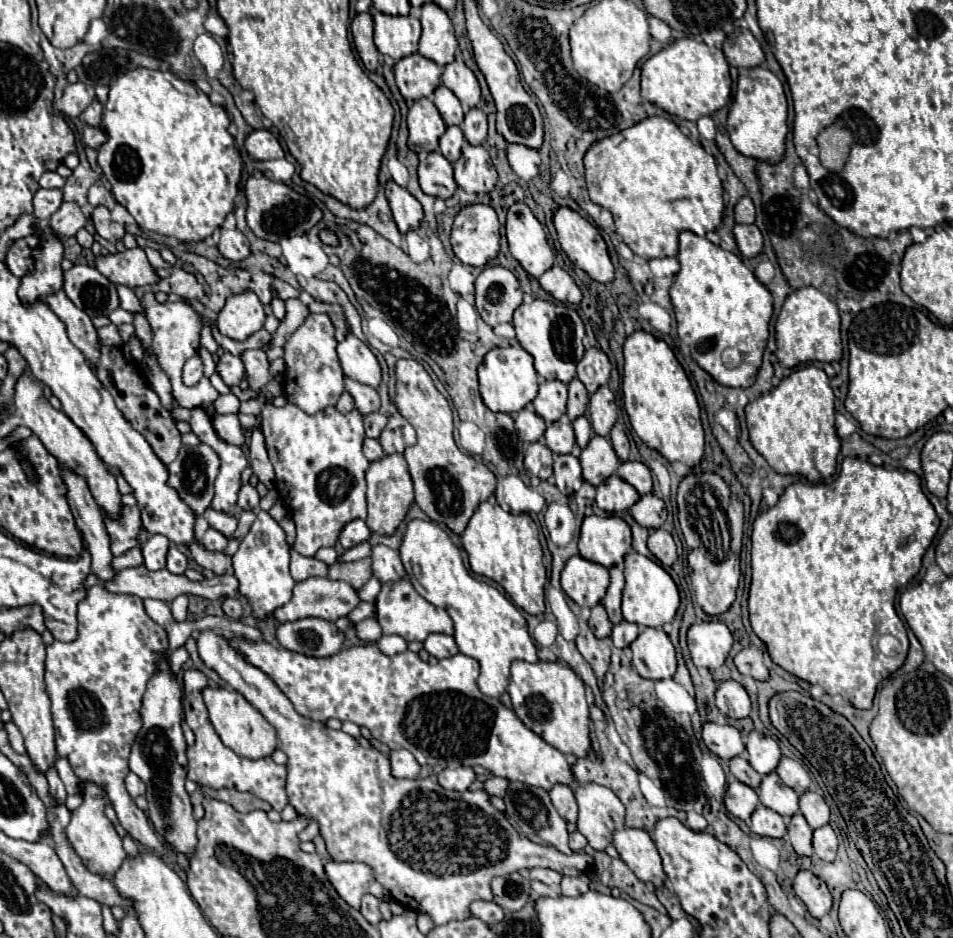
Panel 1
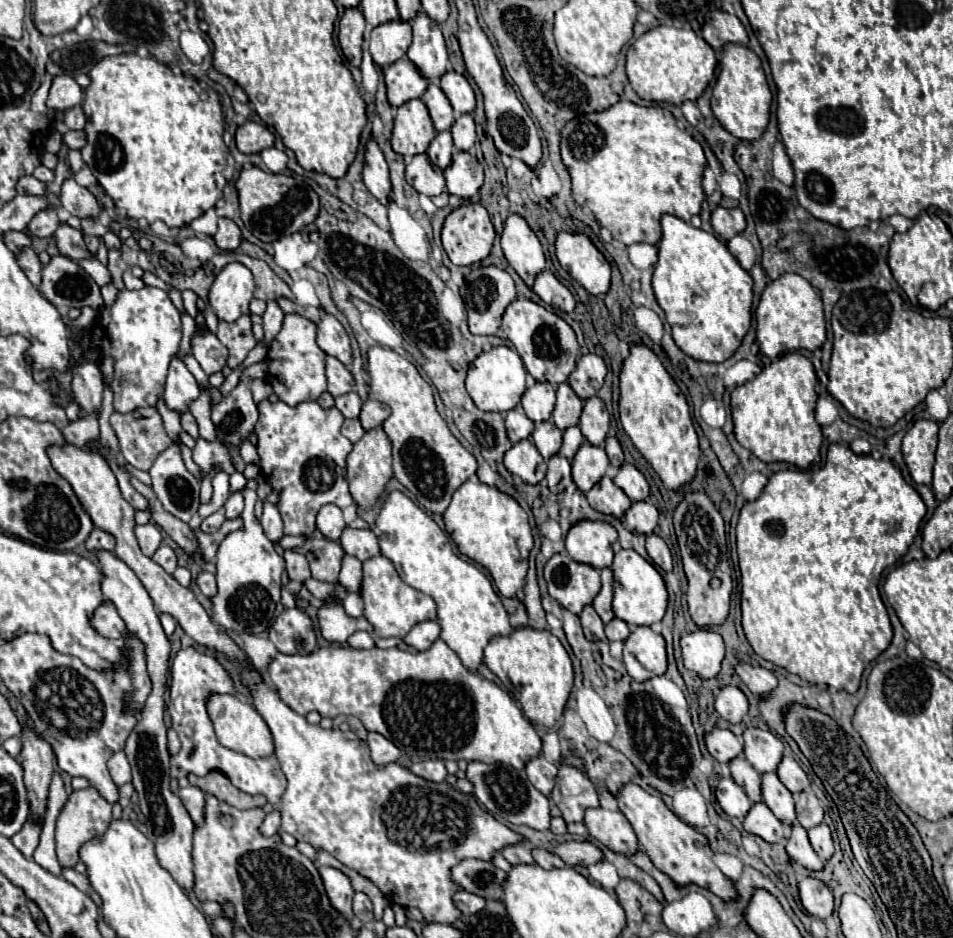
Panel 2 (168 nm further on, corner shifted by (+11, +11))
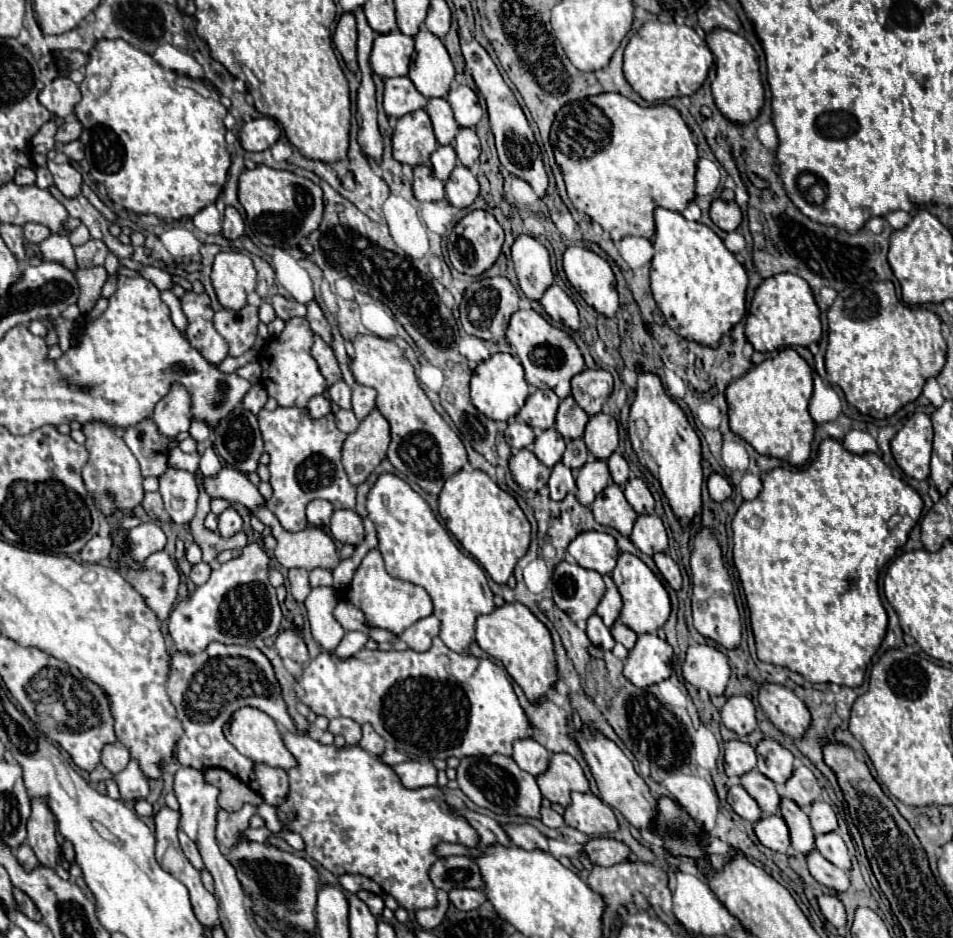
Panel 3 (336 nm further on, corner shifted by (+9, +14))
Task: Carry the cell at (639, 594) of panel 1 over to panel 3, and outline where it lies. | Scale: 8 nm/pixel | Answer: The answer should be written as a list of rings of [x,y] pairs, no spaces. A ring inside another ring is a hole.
[[[621,552],[617,558],[617,566],[611,572],[613,582],[619,588],[619,594],[623,596],[623,610],[619,620],[629,626],[631,630],[635,630],[637,634],[645,634],[645,632],[655,632],[659,630],[671,612],[671,604],[669,604],[669,594],[663,586],[663,582],[653,574],[653,570],[635,554],[629,552]]]

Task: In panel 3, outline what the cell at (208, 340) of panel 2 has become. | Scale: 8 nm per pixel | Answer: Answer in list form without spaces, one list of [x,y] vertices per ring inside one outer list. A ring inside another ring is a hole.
[[[187,292],[181,298],[183,312],[187,316],[187,340],[191,346],[213,366],[219,366],[219,362],[227,356],[227,342],[225,338],[213,328],[213,310],[209,296]]]

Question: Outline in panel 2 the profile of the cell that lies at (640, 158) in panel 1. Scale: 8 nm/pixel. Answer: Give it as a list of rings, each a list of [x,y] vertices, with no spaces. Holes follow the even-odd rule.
[[[619,101],[605,111],[575,117],[561,129],[561,159],[571,175],[575,203],[589,209],[601,227],[609,229],[613,239],[623,245],[641,241],[657,245],[661,239],[661,215],[671,213],[689,221],[701,211],[705,199],[701,189],[701,177],[707,165],[703,149],[689,133],[677,127],[673,113],[663,107],[641,107],[631,101]]]

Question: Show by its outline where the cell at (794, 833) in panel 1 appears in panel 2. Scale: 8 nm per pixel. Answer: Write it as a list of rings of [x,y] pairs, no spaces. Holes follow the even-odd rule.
[[[795,823],[791,827],[791,839],[785,843],[785,849],[787,849],[789,857],[795,863],[803,865],[805,869],[809,869],[809,871],[821,871],[823,869],[823,861],[813,851],[809,837],[807,837],[807,831],[799,823]]]

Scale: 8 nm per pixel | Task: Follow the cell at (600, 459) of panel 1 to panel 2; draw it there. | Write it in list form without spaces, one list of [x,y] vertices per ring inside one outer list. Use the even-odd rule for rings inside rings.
[[[587,441],[581,445],[573,459],[573,481],[581,493],[587,493],[609,467],[609,459],[603,447],[589,445]]]

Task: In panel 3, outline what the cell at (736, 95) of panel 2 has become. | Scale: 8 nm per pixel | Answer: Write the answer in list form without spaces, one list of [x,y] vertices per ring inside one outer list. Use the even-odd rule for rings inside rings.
[[[713,30],[711,34],[705,36],[705,40],[715,56],[717,78],[713,82],[713,98],[717,108],[727,120],[735,124],[747,124],[755,120],[759,116],[759,110],[765,104],[765,90],[763,90],[757,54],[753,46],[743,36],[729,30]]]

